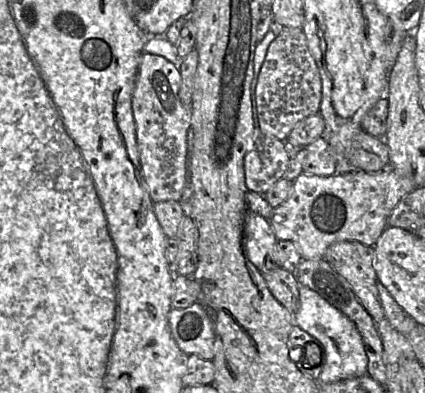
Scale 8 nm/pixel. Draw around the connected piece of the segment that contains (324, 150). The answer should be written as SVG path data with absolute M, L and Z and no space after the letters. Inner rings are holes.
M320 137L307 146L303 173L329 177L337 172L337 158L329 143Z

